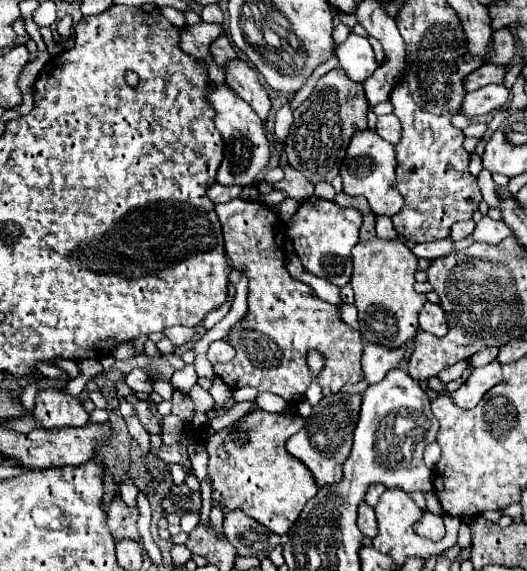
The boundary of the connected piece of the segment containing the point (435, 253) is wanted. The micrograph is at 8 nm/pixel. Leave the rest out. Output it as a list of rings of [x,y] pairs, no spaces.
[[[441,239],[441,241],[431,241],[431,243],[421,243],[413,247],[413,253],[417,253],[417,257],[421,259],[439,259],[445,257],[449,253],[453,253],[453,239]]]

